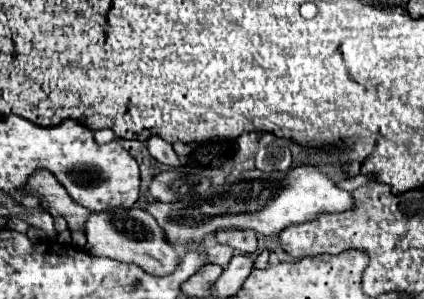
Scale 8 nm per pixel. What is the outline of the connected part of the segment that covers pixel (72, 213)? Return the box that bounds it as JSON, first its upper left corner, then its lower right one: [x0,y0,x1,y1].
[28,171,90,231]

